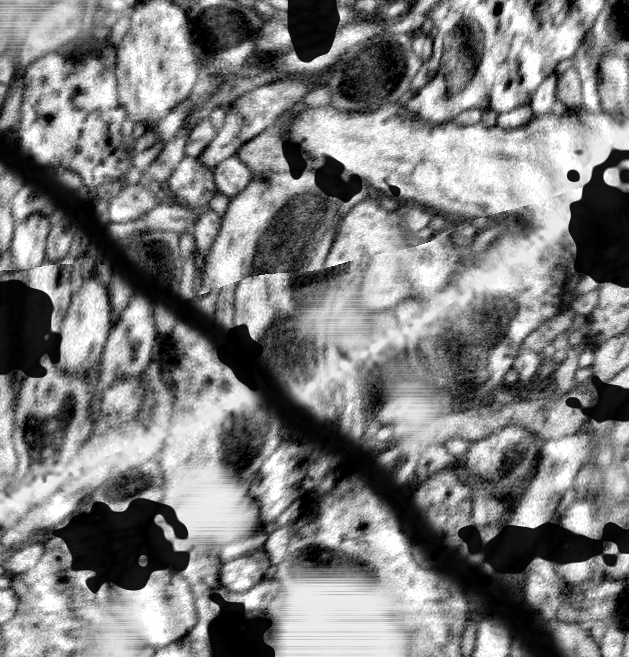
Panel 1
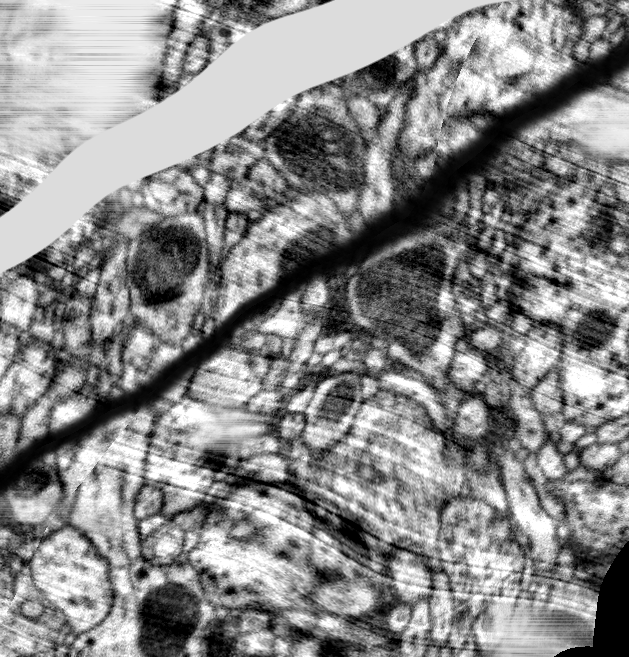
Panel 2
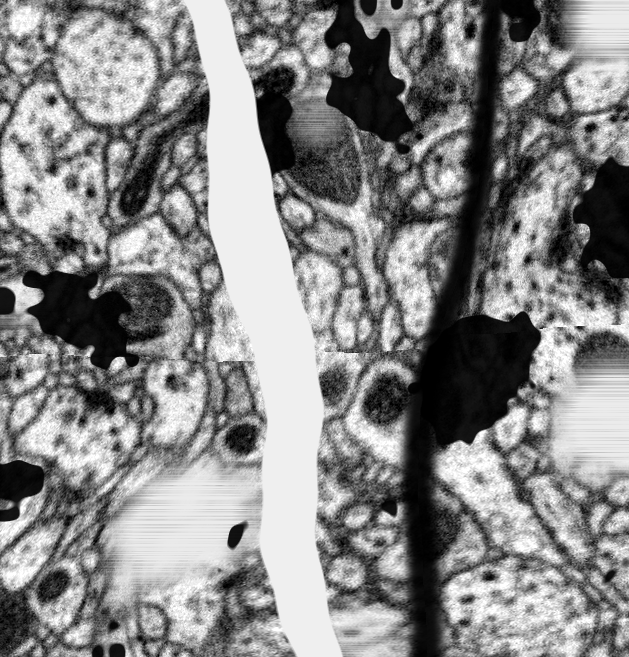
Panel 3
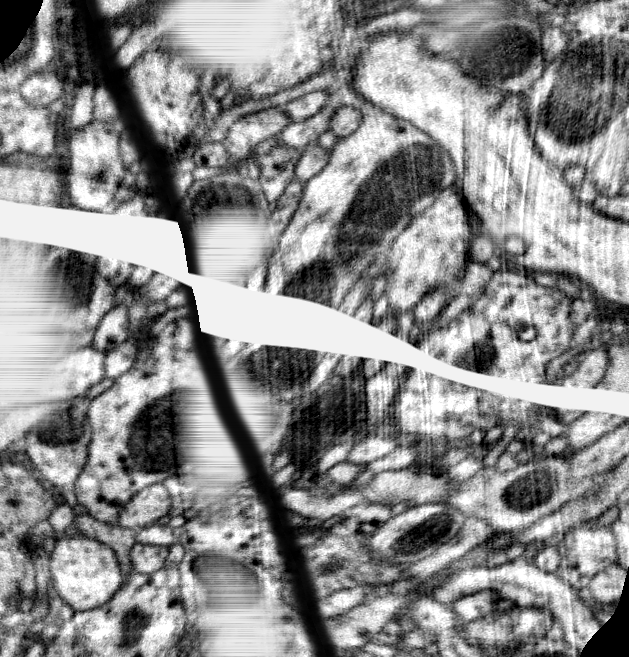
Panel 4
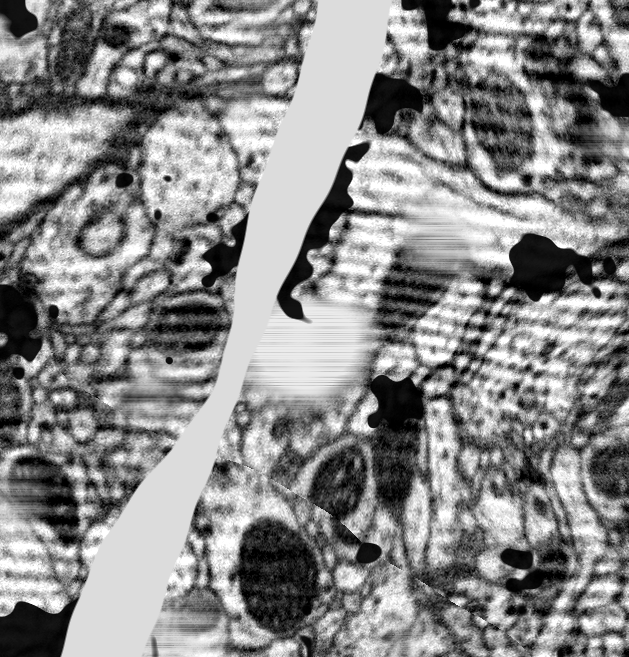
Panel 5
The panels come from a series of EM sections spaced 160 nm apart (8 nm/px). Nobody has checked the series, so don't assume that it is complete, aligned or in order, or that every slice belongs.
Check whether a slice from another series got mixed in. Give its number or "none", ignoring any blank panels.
none

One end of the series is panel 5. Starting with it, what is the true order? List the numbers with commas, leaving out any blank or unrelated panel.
5, 4, 1, 2, 3

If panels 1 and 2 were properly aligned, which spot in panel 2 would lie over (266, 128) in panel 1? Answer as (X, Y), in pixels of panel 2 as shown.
(291, 123)

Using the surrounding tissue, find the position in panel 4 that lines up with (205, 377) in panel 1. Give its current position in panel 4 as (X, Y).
(177, 364)

